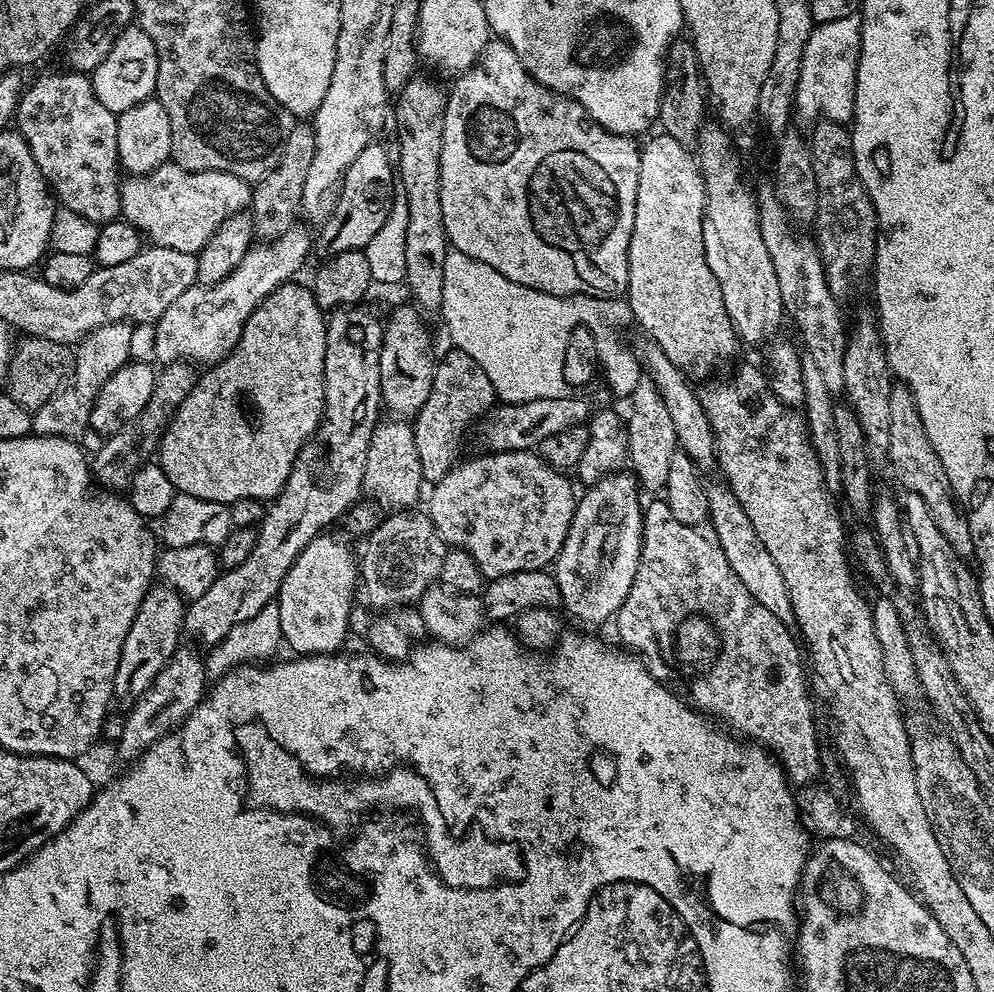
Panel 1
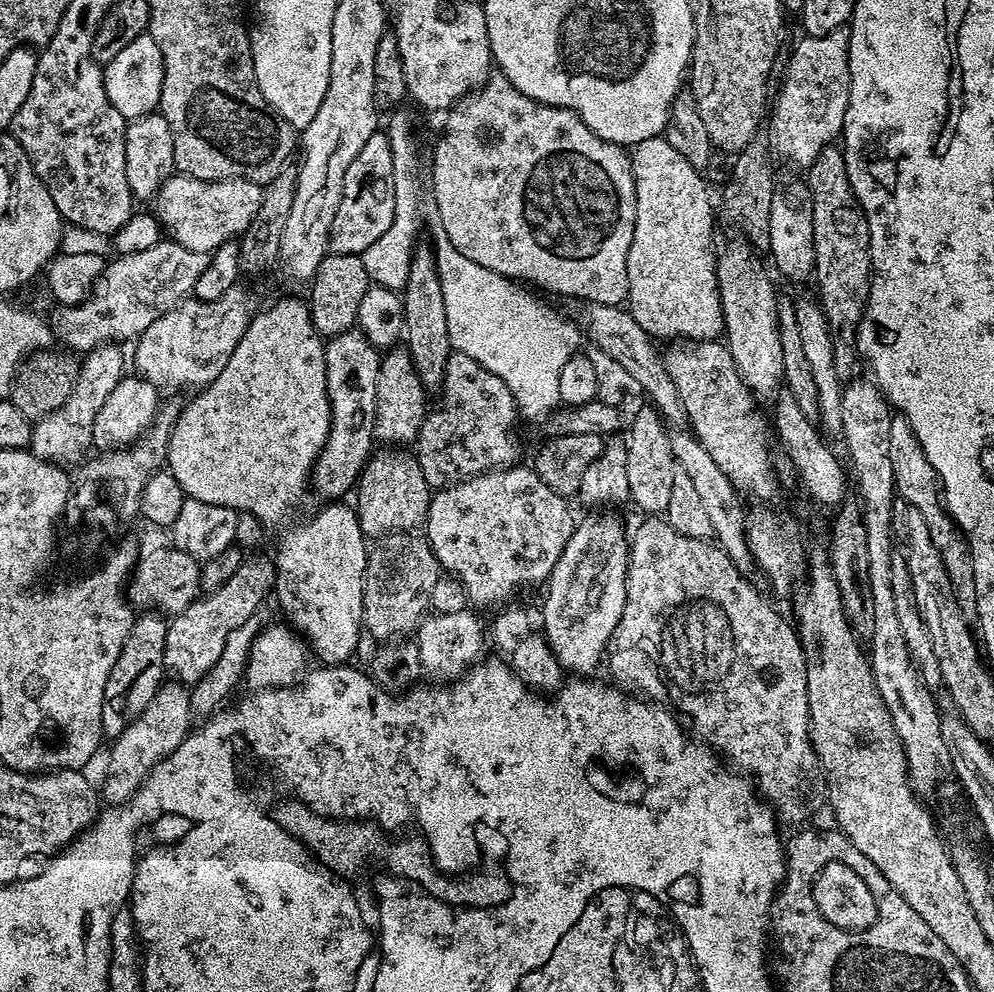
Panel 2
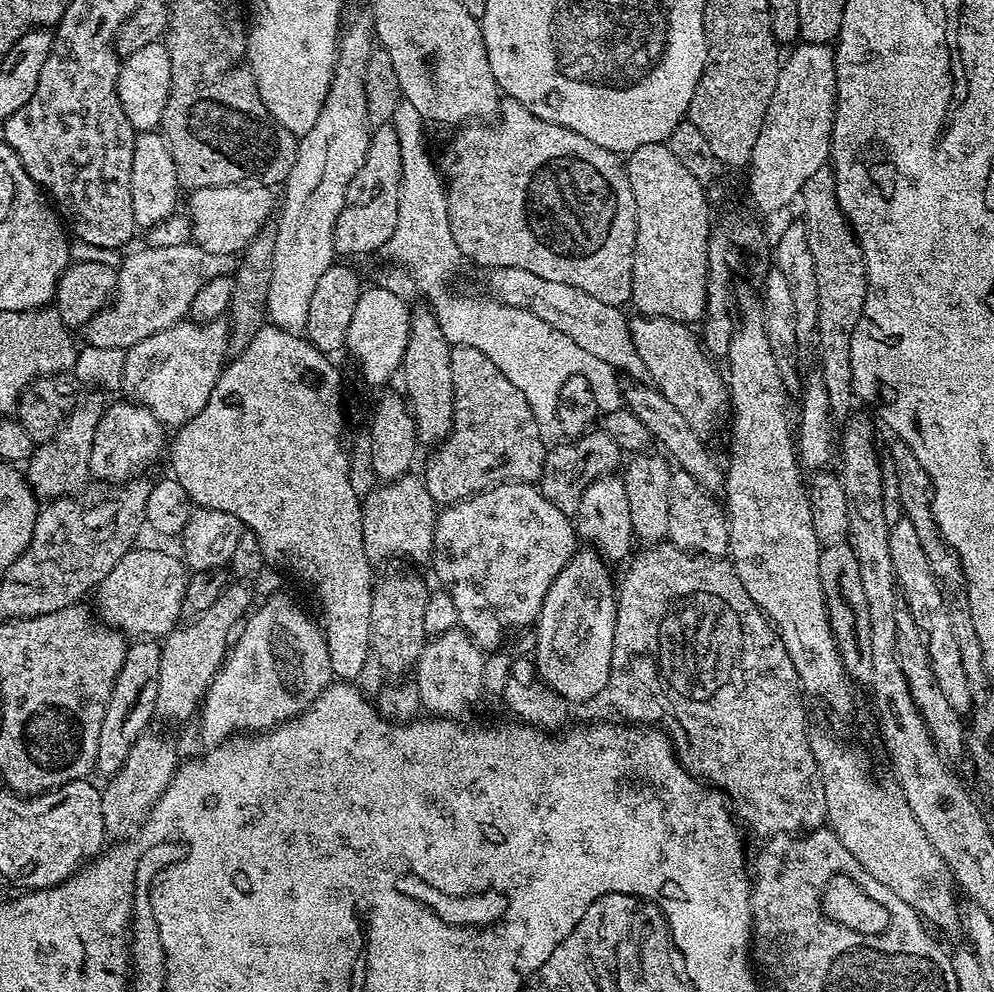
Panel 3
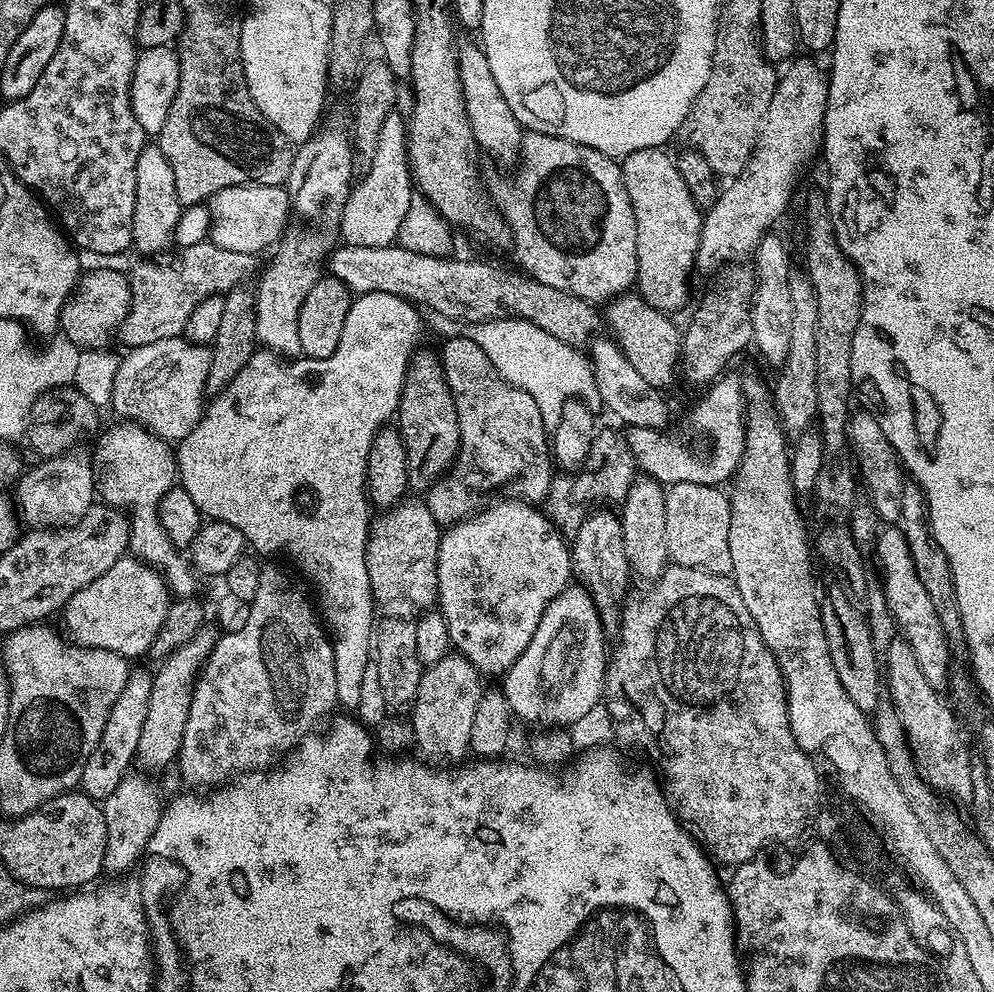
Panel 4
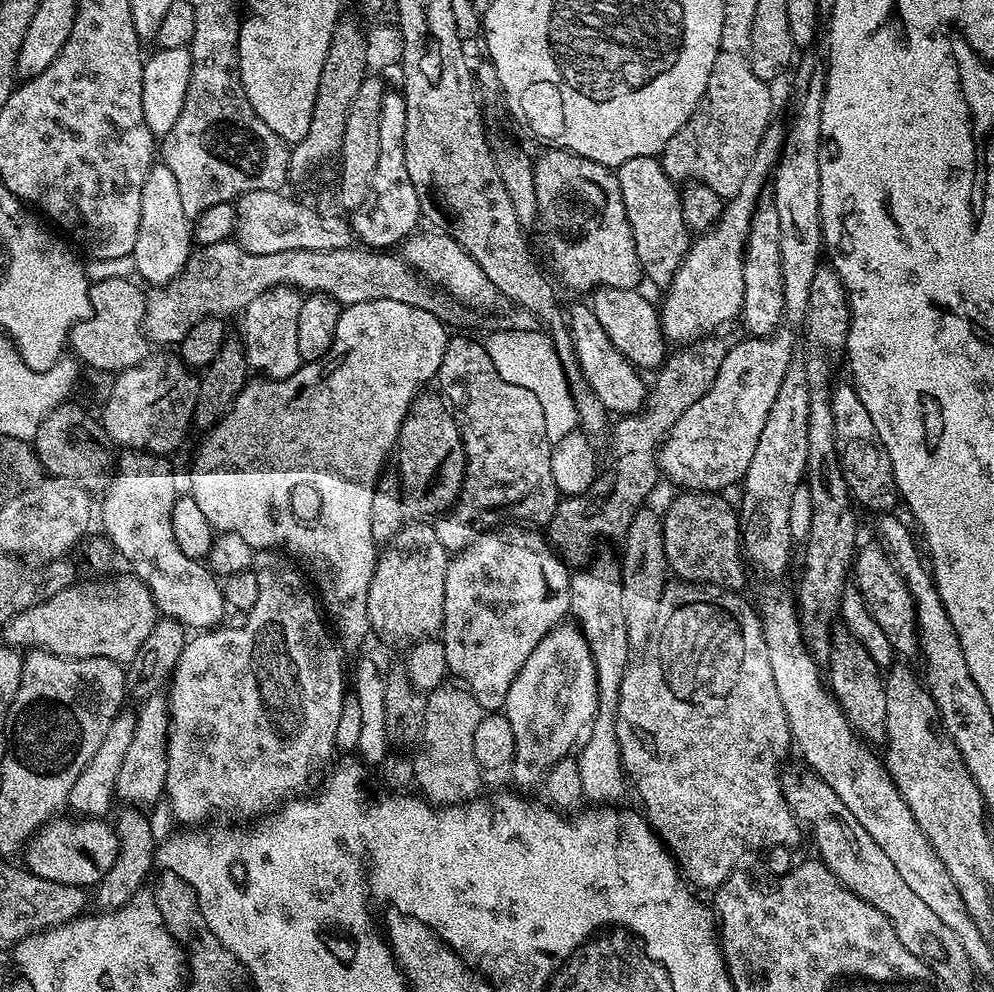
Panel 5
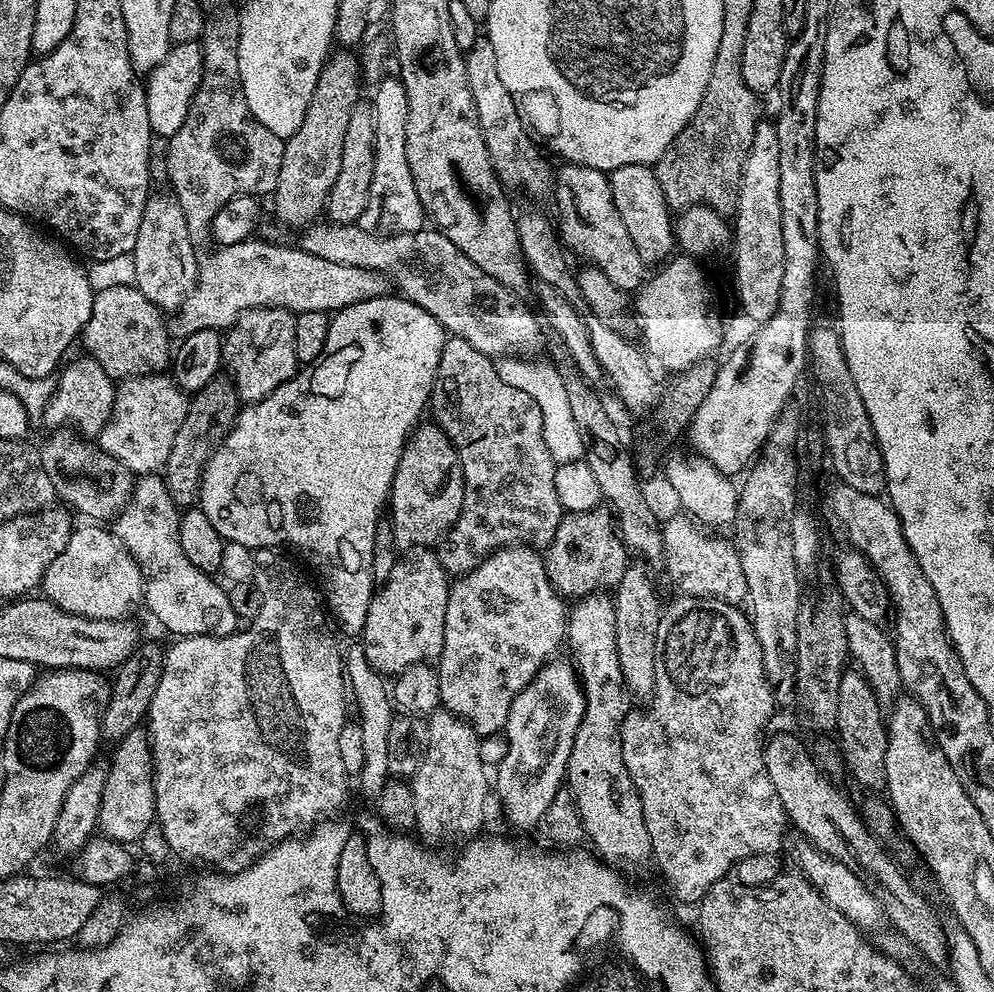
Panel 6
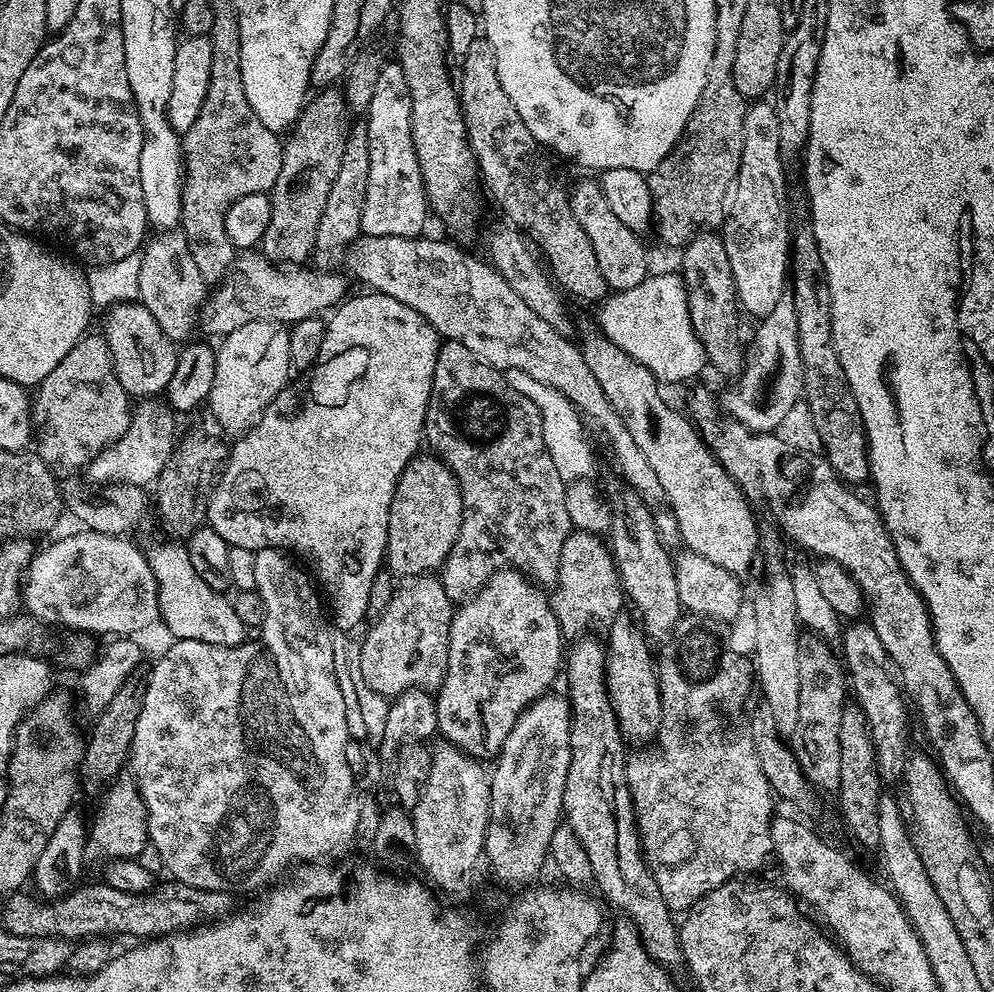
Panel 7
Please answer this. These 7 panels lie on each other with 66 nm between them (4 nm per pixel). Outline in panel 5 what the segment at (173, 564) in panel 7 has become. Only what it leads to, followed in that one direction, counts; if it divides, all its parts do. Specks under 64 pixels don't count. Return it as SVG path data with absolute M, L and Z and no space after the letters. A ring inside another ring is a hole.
M128 450L123 453L124 457L119 457L118 463L114 468L114 475L112 478L112 483L108 485L108 491L103 493L102 500L104 500L104 505L99 505L98 516L104 519L104 532L103 535L106 537L109 544L112 545L113 549L129 564L131 575L139 578L145 586L150 590L150 594L154 598L156 603L156 611L161 617L167 618L169 620L176 620L178 623L184 625L185 629L188 630L212 630L221 623L220 620L226 613L226 605L224 603L224 589L222 587L221 581L217 579L211 568L205 566L201 561L191 560L186 558L186 554L182 554L182 550L178 550L178 542L174 538L174 526L170 523L170 518L172 517L172 511L174 510L174 502L178 495L178 489L176 489L176 472L172 469L171 459L162 456L153 456L150 452L145 452L143 450Z

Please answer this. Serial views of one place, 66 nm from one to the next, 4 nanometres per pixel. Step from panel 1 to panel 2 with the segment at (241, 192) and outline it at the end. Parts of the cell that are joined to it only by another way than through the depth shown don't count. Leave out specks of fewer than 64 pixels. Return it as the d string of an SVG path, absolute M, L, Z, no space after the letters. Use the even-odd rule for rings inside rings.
M173 174L154 197L154 215L161 229L176 243L186 246L186 250L211 254L244 235L258 214L263 193L263 187L252 180L199 180Z

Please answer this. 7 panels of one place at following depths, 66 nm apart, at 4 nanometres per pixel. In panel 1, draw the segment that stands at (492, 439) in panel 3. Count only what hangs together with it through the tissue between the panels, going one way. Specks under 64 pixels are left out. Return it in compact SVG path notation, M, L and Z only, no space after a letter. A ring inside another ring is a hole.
M451 350L444 357L439 357L436 372L432 375L430 398L426 406L414 417L414 446L418 446L418 458L422 466L425 481L435 482L455 468L462 454L456 447L460 439L468 432L468 427L488 415L497 403L498 397L486 370L470 358L470 354Z

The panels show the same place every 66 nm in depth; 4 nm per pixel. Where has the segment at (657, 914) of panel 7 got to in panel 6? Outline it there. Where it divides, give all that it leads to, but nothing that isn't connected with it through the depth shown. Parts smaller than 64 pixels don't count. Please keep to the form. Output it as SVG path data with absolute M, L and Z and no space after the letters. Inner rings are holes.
M597 590L591 596L579 597L573 603L576 605L573 608L571 605L568 612L566 648L572 651L570 660L576 669L576 675L580 677L580 689L584 691L584 713L578 734L574 738L574 746L570 750L566 787L572 792L577 804L585 837L590 842L592 839L592 844L596 847L595 855L609 865L621 866L620 864L636 864L644 859L647 861L652 855L652 843L646 822L642 818L642 802L626 770L626 762L622 762L622 722L630 711L630 693L624 686L622 666L618 662L618 638L612 602L611 595Z

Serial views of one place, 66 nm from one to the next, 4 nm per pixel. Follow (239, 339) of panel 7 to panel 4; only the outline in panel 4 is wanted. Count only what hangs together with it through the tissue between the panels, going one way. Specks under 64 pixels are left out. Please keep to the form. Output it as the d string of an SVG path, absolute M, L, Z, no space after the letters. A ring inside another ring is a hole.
M294 228L285 231L275 249L277 252L272 265L265 270L260 286L256 286L254 290L257 341L267 351L284 358L296 358L301 355L298 342L298 312L302 310L306 294L310 294L310 286L314 286L314 282L318 279L316 263L320 259L321 261L325 259L323 238L316 232L303 232L300 228Z

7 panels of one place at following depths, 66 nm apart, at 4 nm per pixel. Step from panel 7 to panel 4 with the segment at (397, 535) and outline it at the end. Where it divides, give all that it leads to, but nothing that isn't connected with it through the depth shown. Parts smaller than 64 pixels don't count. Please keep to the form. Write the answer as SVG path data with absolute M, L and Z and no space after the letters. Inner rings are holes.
M424 351L415 352L408 362L398 409L400 437L406 446L408 487L416 494L427 493L456 463L456 453L460 450L458 410L446 382L444 367L435 351Z

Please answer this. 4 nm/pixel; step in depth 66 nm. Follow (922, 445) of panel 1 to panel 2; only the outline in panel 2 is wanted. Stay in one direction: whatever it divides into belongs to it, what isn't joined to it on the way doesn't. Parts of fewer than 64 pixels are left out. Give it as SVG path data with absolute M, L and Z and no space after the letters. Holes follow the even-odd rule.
M899 414L893 415L890 422L890 462L894 466L894 482L899 499L904 501L909 508L918 510L918 514L922 514L922 519L926 522L926 530L930 530L930 542L934 542L934 546L942 558L942 566L946 566L952 595L960 603L961 608L975 609L974 562L970 554L968 539L956 527L956 521L944 507L940 478L937 476L934 466L930 466L910 422Z

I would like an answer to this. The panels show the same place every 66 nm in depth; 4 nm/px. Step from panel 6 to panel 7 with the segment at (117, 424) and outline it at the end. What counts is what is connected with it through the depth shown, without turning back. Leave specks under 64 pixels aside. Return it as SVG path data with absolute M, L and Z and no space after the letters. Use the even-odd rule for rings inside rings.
M144 398L133 407L132 421L126 430L116 439L115 444L104 448L89 462L86 475L96 483L96 486L148 486L158 477L172 456L176 432L177 413L170 405L160 398Z

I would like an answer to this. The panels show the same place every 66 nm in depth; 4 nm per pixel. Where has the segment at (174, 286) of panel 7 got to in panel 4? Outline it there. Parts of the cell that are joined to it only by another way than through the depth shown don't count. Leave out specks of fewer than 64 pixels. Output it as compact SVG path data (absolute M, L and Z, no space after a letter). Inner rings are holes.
M145 143L142 154L138 156L136 167L136 189L134 190L134 226L132 242L135 251L152 258L155 252L167 253L173 247L176 227L182 205L178 198L178 190L174 186L174 170L170 170L170 162L166 162L166 154L162 154L159 143Z

